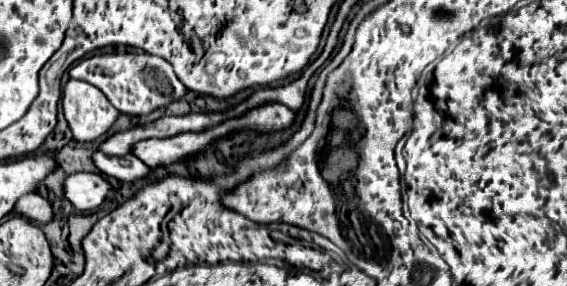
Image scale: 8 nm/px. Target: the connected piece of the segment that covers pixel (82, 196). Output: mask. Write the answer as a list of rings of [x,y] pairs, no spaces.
[[[73,173],[65,181],[65,197],[79,211],[99,207],[109,191],[111,185],[97,173]]]

